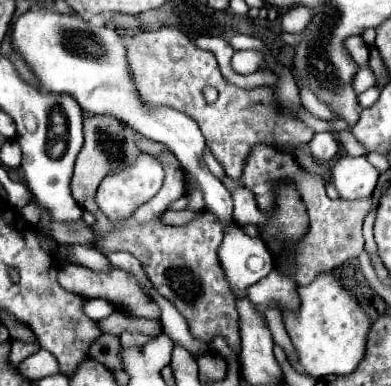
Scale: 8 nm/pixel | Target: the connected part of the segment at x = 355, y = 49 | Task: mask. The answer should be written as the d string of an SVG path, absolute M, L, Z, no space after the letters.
M359 35L349 37L349 39L345 41L345 47L347 47L347 51L351 53L351 57L357 61L359 67L367 65L367 59L369 59L369 47L365 45L365 41L363 41Z

